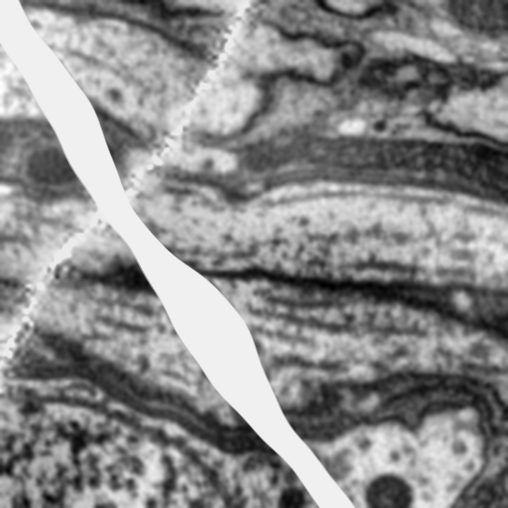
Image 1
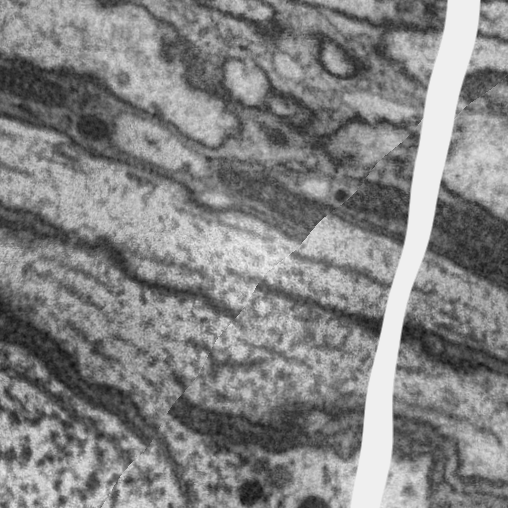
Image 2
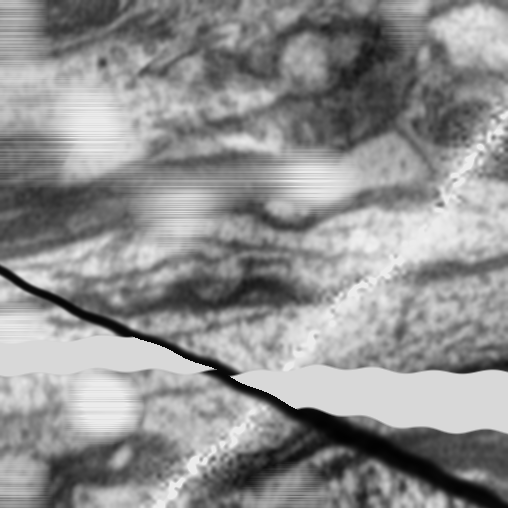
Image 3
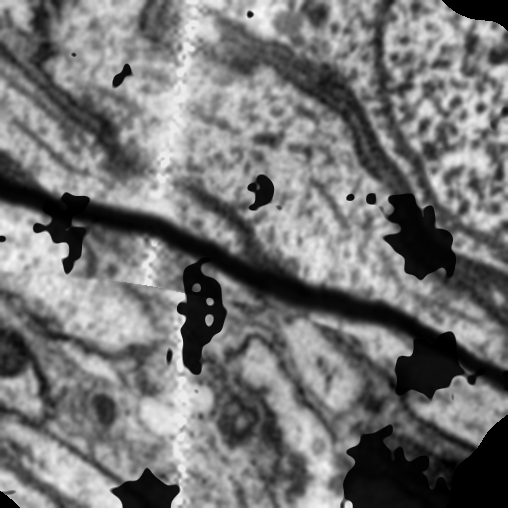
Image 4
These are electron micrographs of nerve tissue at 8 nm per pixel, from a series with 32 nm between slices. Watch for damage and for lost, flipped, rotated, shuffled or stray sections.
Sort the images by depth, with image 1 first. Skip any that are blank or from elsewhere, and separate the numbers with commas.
1, 2, 4, 3

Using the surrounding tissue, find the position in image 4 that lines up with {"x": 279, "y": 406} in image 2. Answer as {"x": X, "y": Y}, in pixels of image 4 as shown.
{"x": 263, "y": 91}

